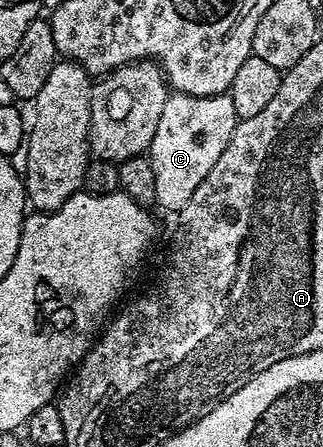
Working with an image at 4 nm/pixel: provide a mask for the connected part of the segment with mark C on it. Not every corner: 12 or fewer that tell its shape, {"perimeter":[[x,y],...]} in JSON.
{"perimeter":[[228,94],[170,95],[147,157],[180,213],[227,150]]}

